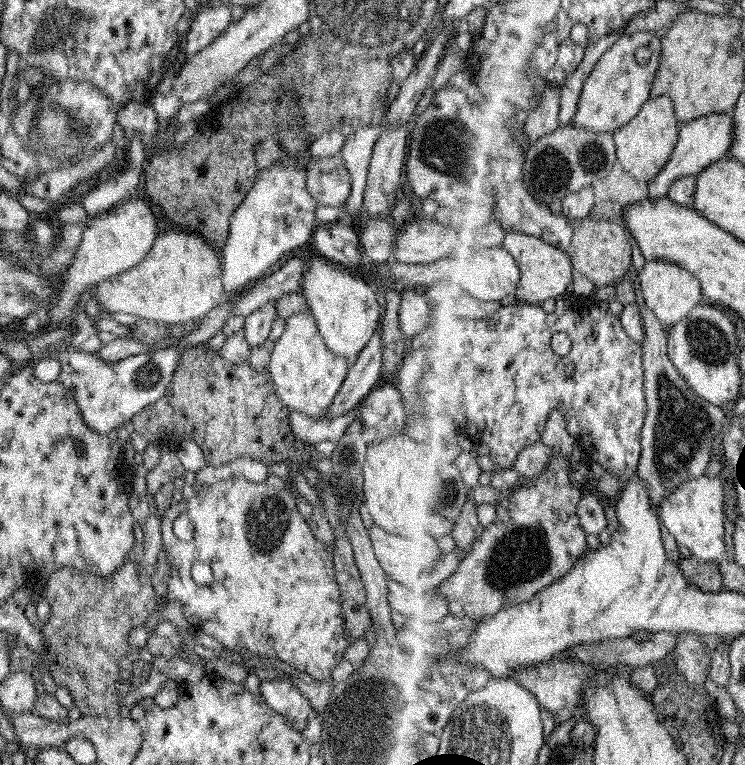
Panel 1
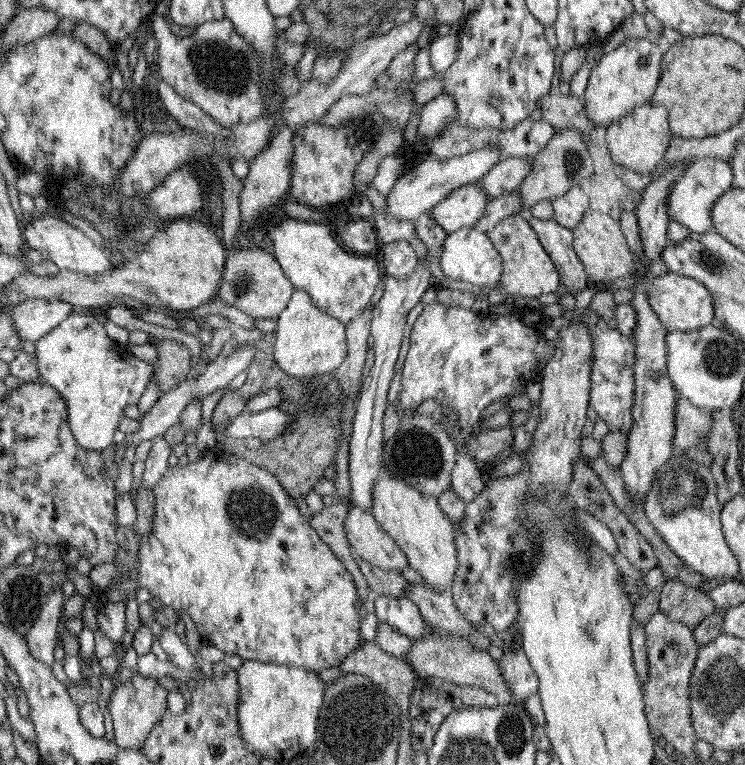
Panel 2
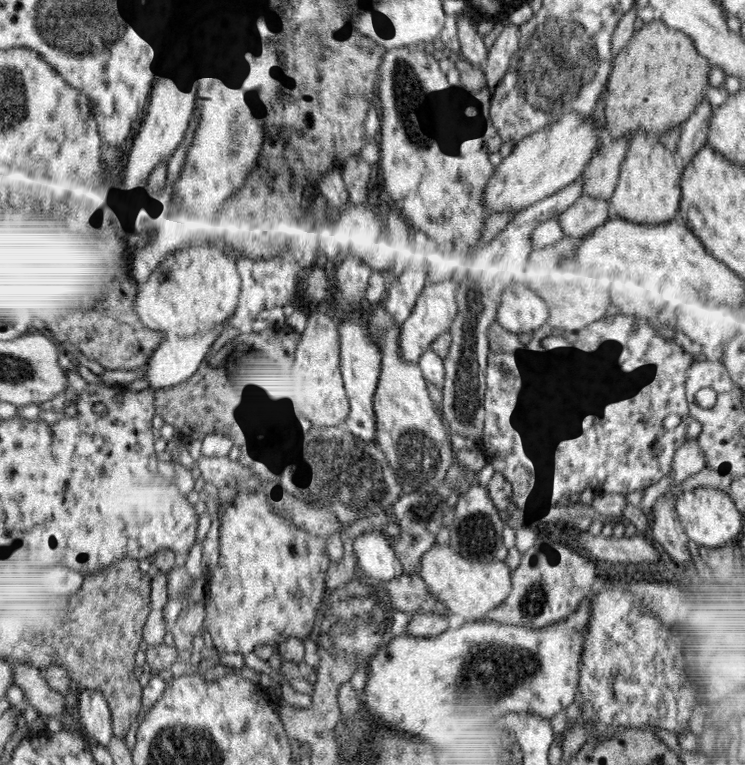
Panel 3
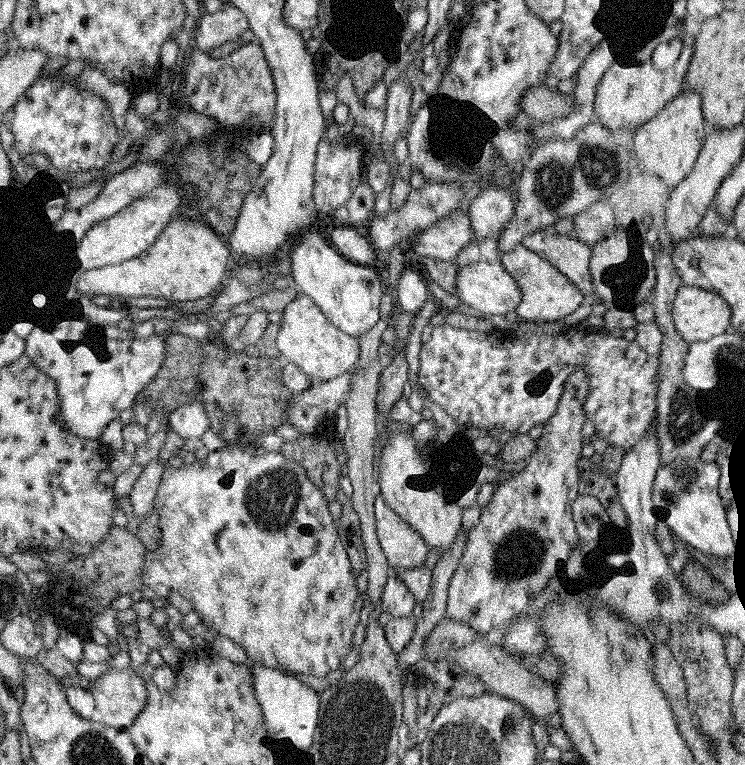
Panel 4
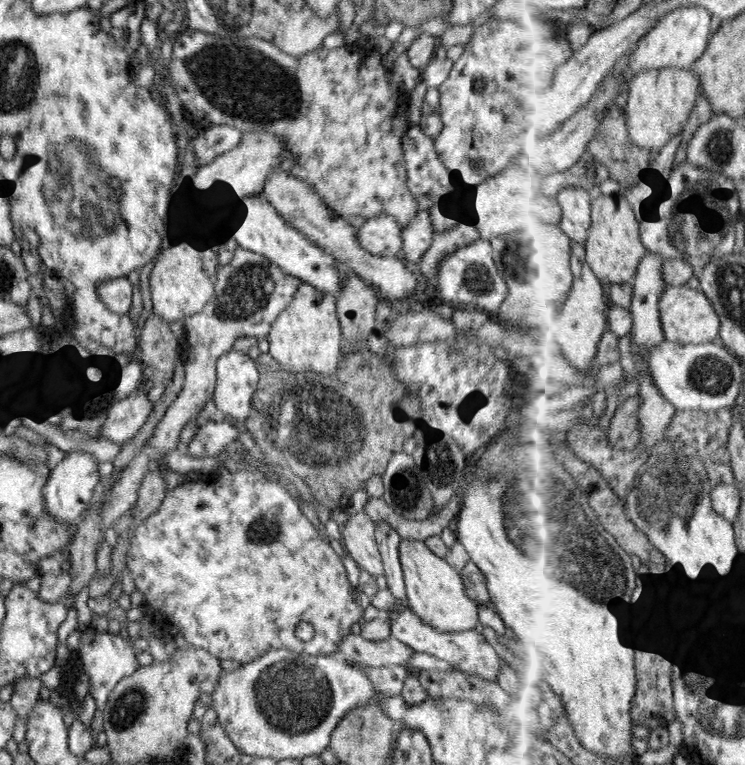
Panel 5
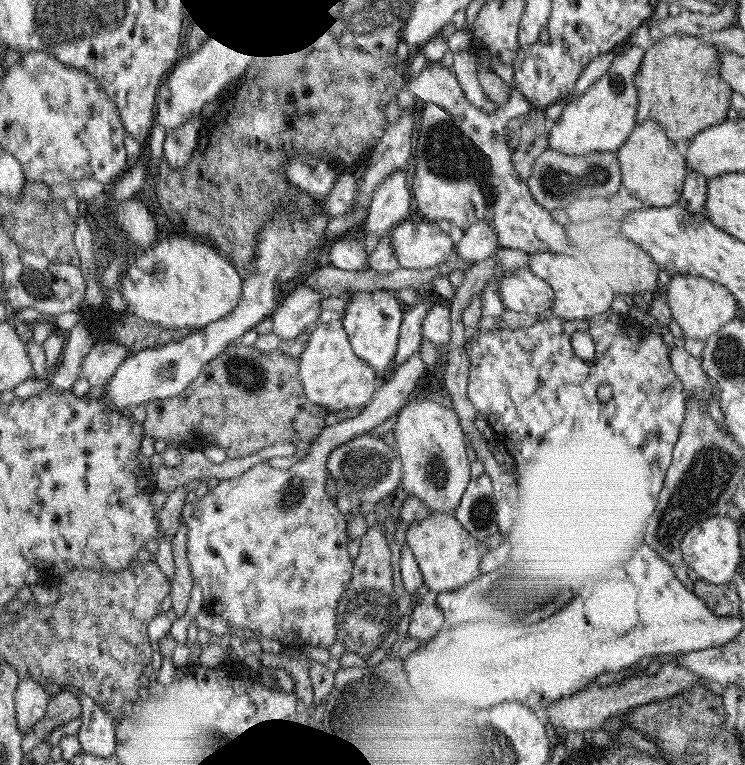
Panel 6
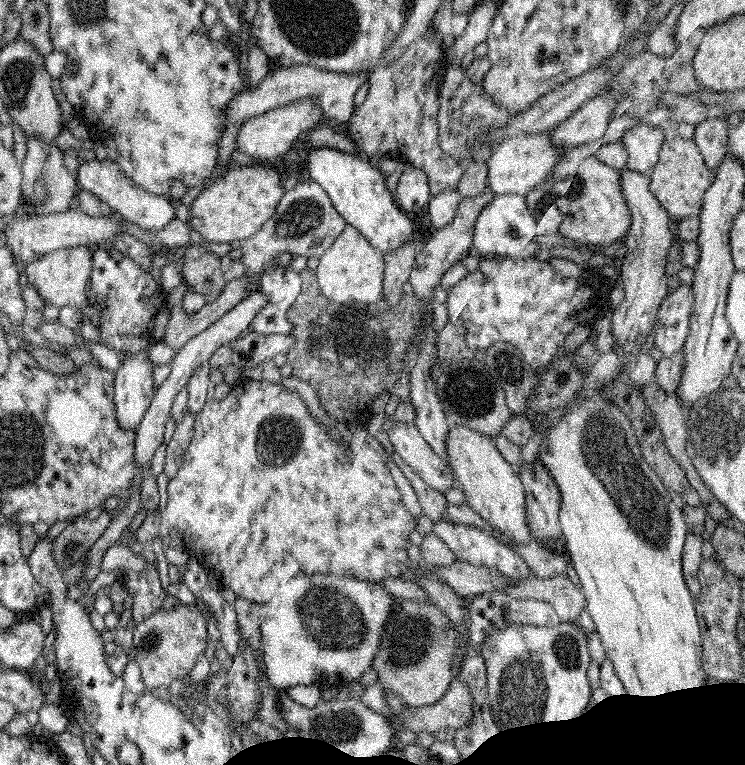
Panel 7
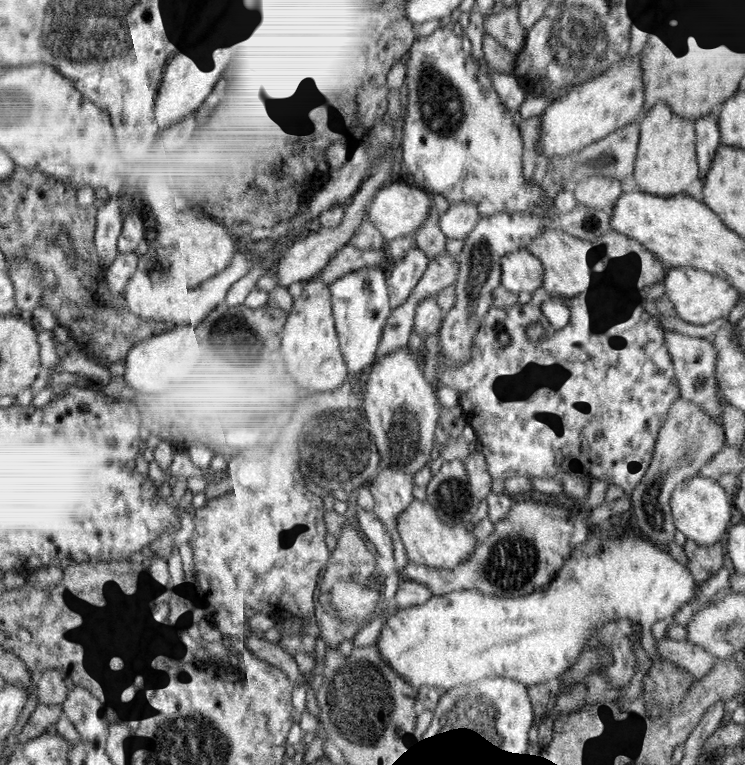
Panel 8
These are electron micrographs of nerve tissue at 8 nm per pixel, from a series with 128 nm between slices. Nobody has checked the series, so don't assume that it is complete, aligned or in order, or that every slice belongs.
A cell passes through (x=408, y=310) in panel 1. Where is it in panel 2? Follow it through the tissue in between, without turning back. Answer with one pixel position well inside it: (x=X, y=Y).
(x=401, y=262)

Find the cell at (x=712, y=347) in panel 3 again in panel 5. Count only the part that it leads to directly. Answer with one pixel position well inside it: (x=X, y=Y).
(x=688, y=319)

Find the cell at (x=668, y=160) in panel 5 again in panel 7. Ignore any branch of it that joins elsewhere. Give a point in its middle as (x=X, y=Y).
(x=712, y=135)

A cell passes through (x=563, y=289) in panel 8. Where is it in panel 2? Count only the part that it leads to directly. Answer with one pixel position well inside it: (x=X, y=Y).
(x=529, y=272)

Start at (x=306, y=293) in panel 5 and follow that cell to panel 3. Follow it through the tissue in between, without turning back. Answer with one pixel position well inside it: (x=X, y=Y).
(x=320, y=395)

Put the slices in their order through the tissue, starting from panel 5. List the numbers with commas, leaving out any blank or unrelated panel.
5, 7, 2, 4, 1, 6, 8, 3

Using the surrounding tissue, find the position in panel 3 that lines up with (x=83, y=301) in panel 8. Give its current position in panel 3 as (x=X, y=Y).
(x=87, y=314)

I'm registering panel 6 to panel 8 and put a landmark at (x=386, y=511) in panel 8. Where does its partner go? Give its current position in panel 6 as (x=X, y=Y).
(x=415, y=532)

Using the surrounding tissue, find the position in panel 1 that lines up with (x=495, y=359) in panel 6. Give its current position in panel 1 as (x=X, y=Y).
(x=467, y=351)

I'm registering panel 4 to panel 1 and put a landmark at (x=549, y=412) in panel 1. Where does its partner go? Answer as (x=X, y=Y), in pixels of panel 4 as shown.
(x=558, y=413)

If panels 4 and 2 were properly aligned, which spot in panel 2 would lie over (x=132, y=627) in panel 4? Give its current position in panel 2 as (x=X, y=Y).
(x=141, y=637)

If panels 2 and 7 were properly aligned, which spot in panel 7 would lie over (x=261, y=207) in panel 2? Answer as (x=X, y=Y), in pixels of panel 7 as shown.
(x=328, y=155)

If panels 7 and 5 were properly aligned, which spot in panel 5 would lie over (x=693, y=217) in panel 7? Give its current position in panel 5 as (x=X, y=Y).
(x=627, y=291)

